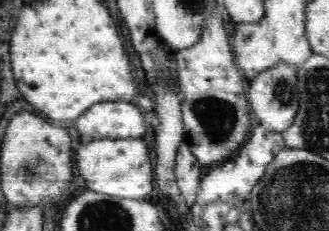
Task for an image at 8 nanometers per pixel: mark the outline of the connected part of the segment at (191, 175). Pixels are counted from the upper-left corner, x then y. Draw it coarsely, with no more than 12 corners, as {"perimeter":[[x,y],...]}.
{"perimeter":[[183,141],[173,168],[187,206],[195,204],[205,168]]}

